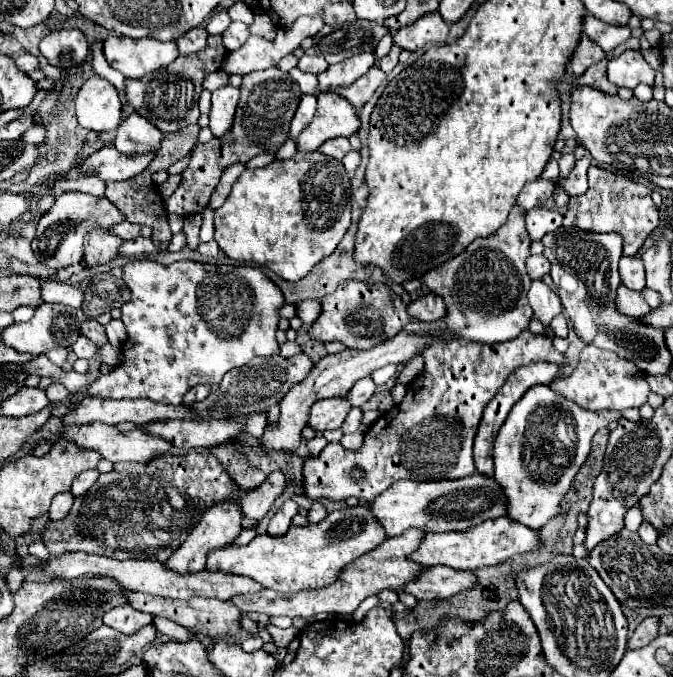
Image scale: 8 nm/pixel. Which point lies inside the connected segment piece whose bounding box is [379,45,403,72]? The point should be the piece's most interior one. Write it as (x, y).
(387, 63)

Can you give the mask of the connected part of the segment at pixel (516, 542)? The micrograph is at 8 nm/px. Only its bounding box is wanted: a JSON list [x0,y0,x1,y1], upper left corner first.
[409,517,539,571]

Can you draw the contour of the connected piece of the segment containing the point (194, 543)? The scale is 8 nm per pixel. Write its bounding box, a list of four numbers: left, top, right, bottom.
[165,503,241,573]

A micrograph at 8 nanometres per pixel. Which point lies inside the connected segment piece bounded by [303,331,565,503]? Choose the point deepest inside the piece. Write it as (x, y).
(429, 436)

